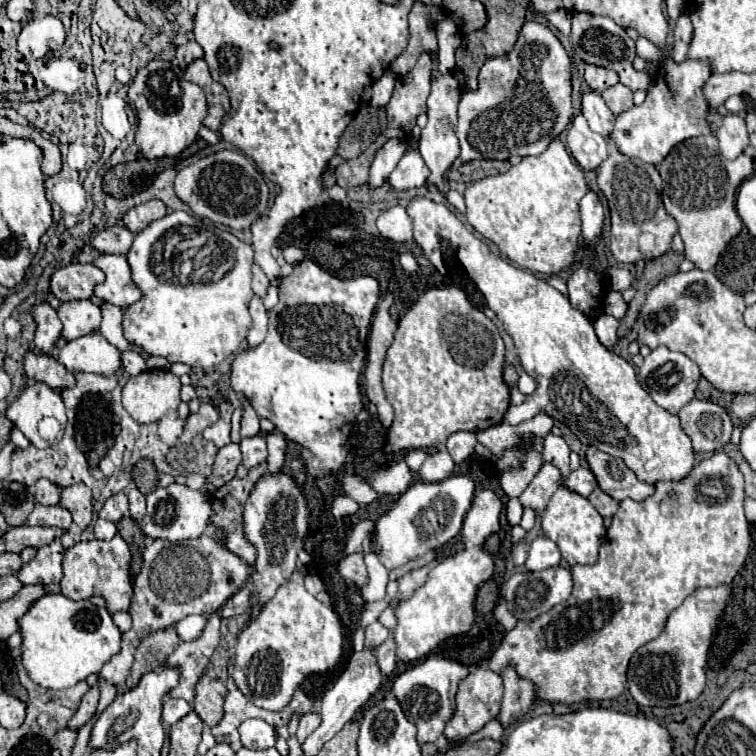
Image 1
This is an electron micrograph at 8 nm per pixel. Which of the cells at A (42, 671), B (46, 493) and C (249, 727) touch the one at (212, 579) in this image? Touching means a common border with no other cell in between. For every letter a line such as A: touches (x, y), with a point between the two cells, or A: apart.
A: touches (114, 654)
B: apart
C: apart

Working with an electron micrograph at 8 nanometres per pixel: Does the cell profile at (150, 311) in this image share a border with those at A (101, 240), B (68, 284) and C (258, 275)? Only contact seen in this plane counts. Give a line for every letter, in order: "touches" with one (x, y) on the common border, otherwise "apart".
A: touches (131, 245)
B: apart
C: touches (251, 277)

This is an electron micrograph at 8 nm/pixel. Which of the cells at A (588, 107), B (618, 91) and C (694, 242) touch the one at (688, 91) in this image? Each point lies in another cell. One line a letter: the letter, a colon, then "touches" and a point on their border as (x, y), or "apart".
A: touches (612, 127)
B: touches (626, 110)
C: touches (680, 142)

